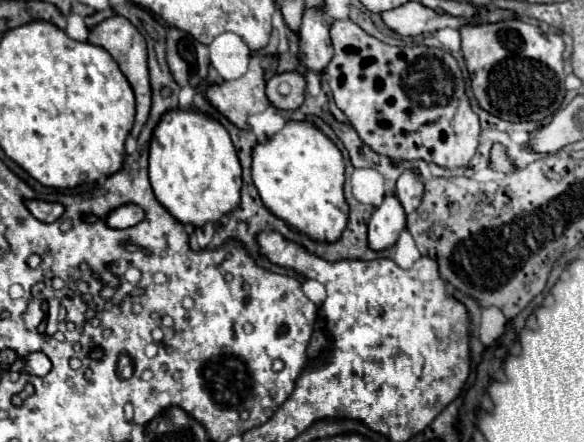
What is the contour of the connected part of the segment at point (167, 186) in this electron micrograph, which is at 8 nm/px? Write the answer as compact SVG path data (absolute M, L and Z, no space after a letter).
M175 108L161 116L149 146L149 180L157 200L171 212L171 216L195 228L203 228L205 222L221 222L241 202L241 164L231 144L229 132L217 118L197 110Z

